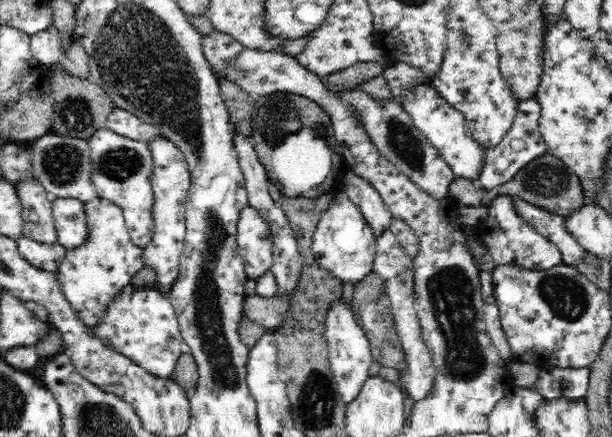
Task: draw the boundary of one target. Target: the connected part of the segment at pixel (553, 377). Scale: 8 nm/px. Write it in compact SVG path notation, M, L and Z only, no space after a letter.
M554 363L544 365L534 389L543 399L578 399L586 395L590 367L558 368Z

